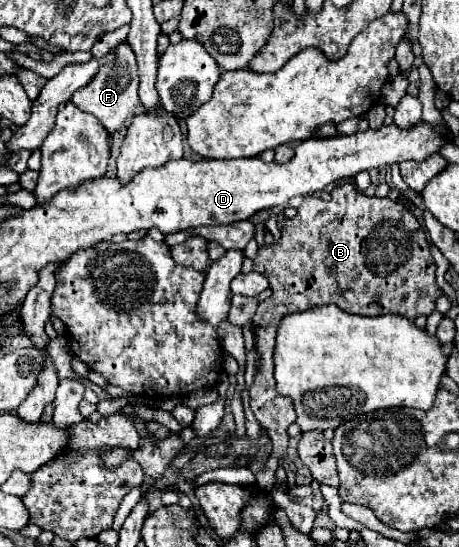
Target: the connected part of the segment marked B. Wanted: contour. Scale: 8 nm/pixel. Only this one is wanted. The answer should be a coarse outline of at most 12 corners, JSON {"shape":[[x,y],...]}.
{"shape":[[305,197],[253,271],[251,411],[275,487],[293,399],[277,393],[275,333],[337,305],[427,317],[443,291],[427,233],[389,197]]}

